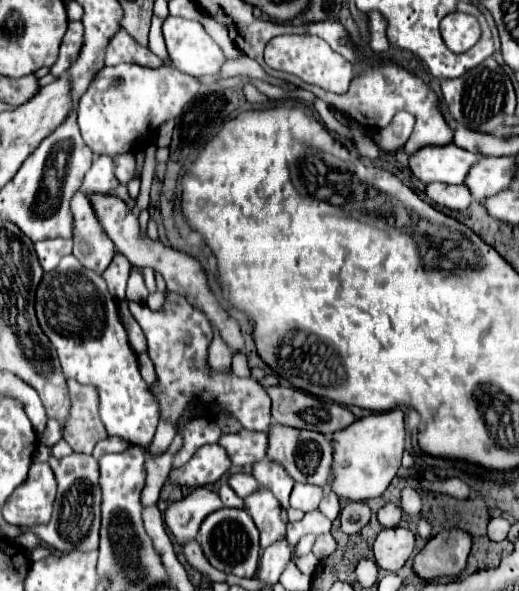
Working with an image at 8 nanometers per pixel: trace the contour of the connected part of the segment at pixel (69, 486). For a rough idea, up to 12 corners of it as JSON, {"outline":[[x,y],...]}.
{"outline":[[50,458],[52,520],[34,532],[54,550],[98,550],[96,458]]}

